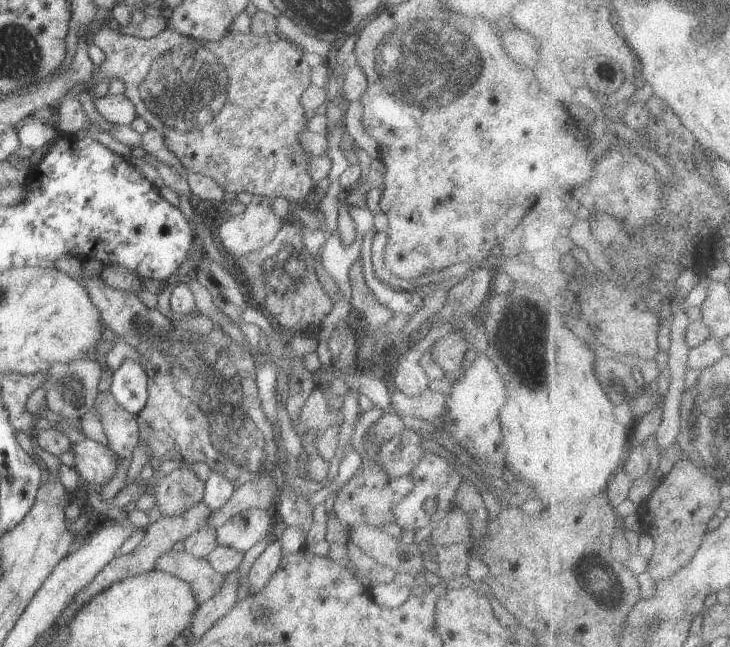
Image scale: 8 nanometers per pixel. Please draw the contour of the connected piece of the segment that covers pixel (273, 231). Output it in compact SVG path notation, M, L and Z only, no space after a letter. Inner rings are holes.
M253 195L239 215L218 226L218 237L230 254L240 258L266 246L278 234L283 222L272 210L269 199Z

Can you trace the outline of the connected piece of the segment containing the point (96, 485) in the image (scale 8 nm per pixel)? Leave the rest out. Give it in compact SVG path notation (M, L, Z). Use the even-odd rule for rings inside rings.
M85 437L70 446L74 469L83 483L94 490L102 490L117 471L120 459L108 446Z

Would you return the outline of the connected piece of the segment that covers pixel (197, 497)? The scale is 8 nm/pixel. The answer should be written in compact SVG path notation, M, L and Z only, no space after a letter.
M183 465L159 478L154 496L162 518L180 516L203 502L204 482Z

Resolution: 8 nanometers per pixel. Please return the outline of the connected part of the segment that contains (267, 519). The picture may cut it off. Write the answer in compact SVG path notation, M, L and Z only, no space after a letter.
M252 508L229 517L216 531L218 545L245 553L280 527L274 510Z

